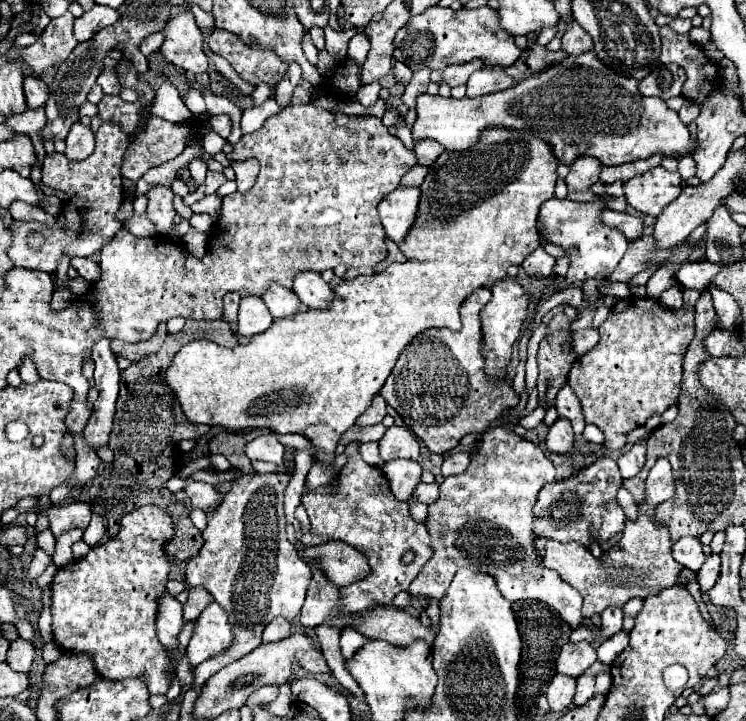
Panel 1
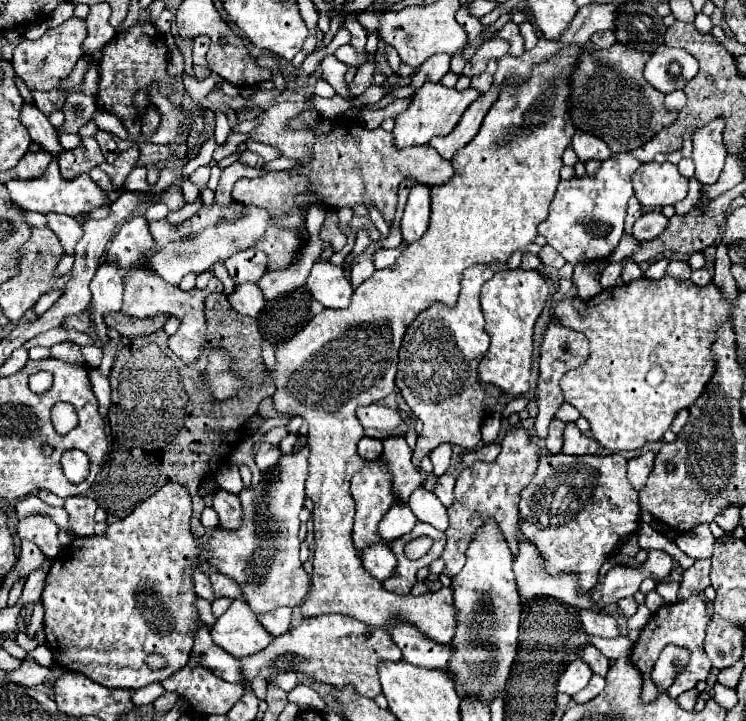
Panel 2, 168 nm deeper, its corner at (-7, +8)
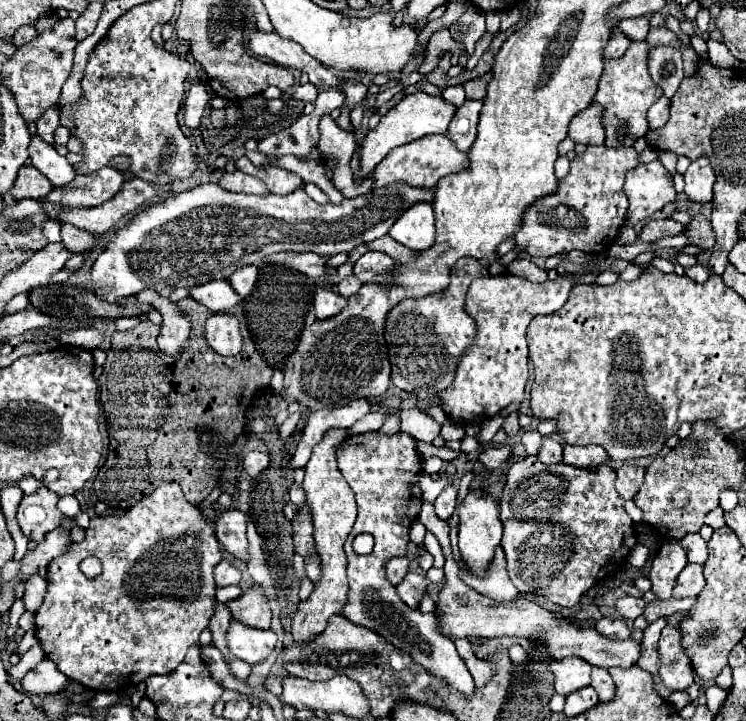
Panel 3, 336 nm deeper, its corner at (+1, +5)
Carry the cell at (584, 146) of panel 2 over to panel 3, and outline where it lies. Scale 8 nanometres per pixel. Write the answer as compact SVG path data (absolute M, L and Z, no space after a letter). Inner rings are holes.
M590 105L582 113L578 113L572 123L568 137L574 143L584 143L584 145L604 145L604 125L602 125L602 115L604 107L602 105Z

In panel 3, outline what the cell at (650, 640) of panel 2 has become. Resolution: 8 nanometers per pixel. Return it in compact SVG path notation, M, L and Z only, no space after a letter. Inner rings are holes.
M664 627L660 637L660 677L664 685L672 691L684 691L688 685L694 683L692 663L680 647L680 629L678 627Z

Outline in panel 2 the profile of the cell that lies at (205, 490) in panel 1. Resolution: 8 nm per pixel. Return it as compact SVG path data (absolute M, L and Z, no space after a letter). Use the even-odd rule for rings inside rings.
M216 488L212 494L212 508L218 512L220 516L220 526L224 528L238 528L240 520L242 520L242 506L236 494L224 490L224 488Z

